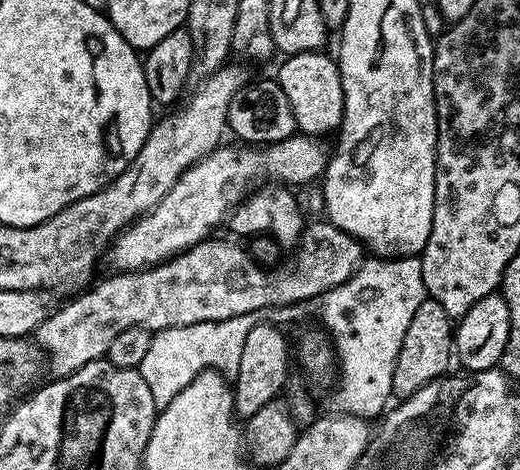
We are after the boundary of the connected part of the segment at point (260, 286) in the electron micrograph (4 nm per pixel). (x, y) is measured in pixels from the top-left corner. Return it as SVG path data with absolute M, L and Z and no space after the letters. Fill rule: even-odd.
M321 220L322 222L307 221L302 228L302 234L298 238L298 244L293 251L294 259L287 264L283 270L274 270L278 268L263 269L259 263L255 262L250 256L249 249L238 246L233 246L230 242L214 242L215 240L207 240L205 242L197 242L192 248L185 250L183 254L178 254L174 258L170 258L166 262L161 262L158 266L152 266L148 270L128 270L125 272L111 273L111 278L103 280L99 286L94 286L91 290L83 292L79 298L71 300L67 306L62 306L55 309L48 317L45 318L36 331L36 341L43 350L46 351L48 359L48 370L54 378L66 378L72 372L76 372L80 368L84 368L84 364L89 362L96 362L105 359L108 352L108 344L112 344L112 339L117 336L119 332L124 332L124 328L132 328L133 326L143 326L146 330L157 332L159 330L168 329L170 326L184 326L196 324L200 321L220 321L228 320L229 317L242 316L245 313L254 312L257 309L264 308L265 306L293 306L295 304L306 304L309 298L317 300L321 298L324 292L328 292L332 288L336 288L340 284L344 284L354 273L358 270L359 266L364 261L364 247L362 243L358 242L352 236L348 236L348 232L344 232L340 228L336 228L329 220Z

